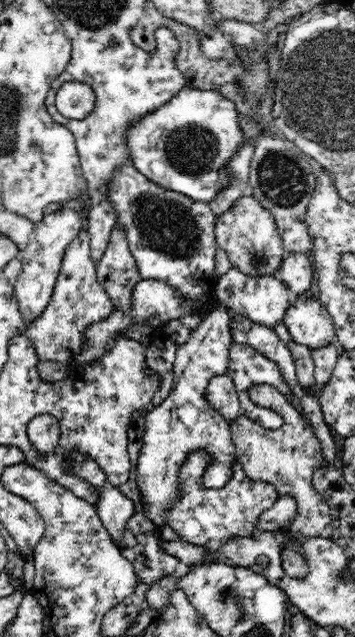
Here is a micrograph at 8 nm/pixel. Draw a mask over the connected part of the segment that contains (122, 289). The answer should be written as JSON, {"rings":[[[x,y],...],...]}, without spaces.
{"rings":[[[116,222],[112,229],[111,242],[96,266],[97,280],[101,281],[115,309],[127,314],[133,308],[131,307],[133,287],[142,278],[121,225]]]}

